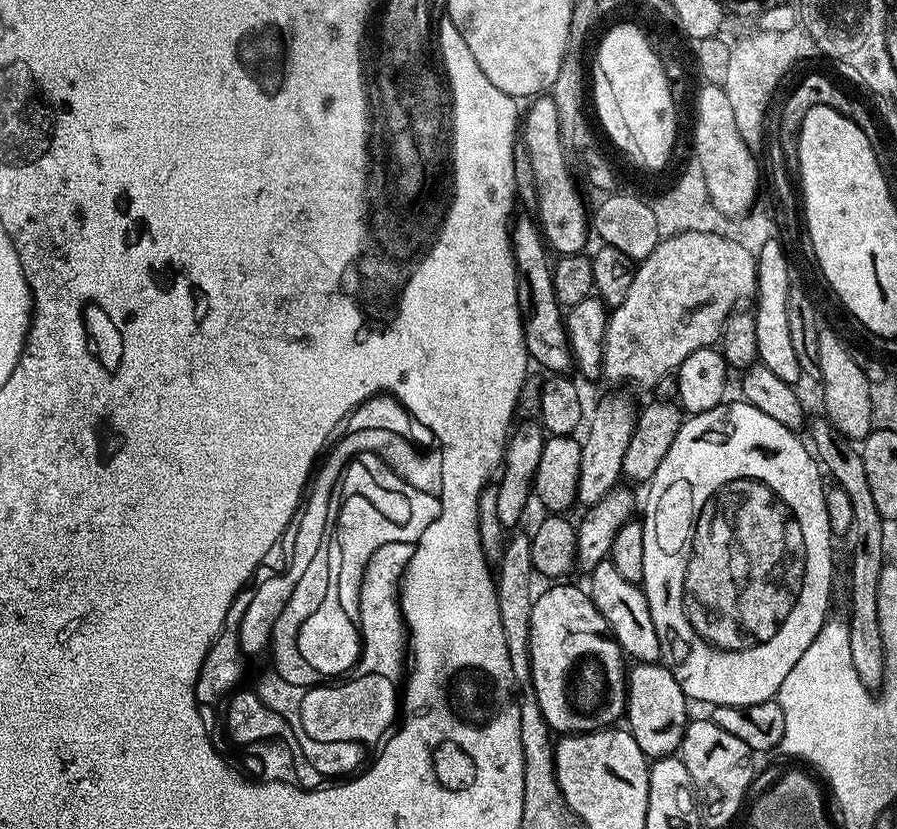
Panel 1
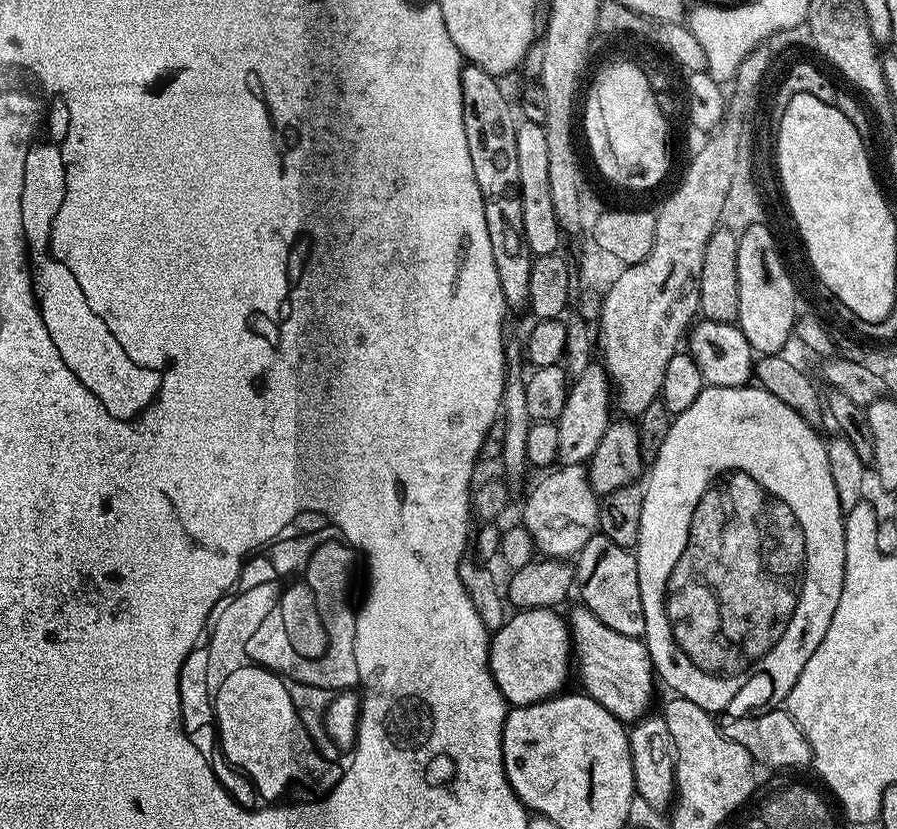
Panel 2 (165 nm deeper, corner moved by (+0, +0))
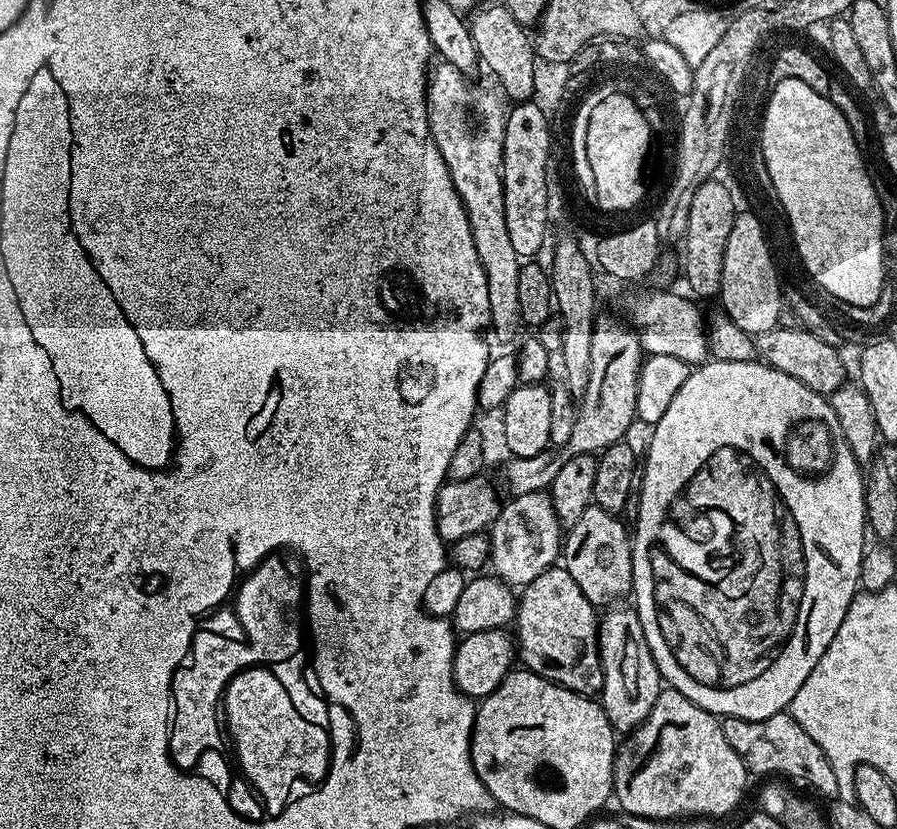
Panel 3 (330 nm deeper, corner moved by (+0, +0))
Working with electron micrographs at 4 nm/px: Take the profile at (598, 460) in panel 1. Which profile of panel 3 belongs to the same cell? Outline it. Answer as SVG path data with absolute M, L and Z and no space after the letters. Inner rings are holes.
M547 491L512 496L509 501L490 529L490 568L505 584L523 586L557 563L562 552L562 525Z

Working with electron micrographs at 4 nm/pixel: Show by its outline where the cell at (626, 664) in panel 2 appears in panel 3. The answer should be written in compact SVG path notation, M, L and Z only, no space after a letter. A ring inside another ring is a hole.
M562 566L547 568L534 582L523 585L514 621L518 660L527 671L538 674L566 690L595 697L604 689L600 665L597 609L578 590L578 582Z

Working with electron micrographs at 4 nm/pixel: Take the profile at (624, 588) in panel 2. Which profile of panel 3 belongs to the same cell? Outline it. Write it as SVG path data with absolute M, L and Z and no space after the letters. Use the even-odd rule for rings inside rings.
M595 506L582 510L582 518L567 529L562 540L562 567L578 582L593 606L612 606L632 590L632 542L630 532L615 512Z

